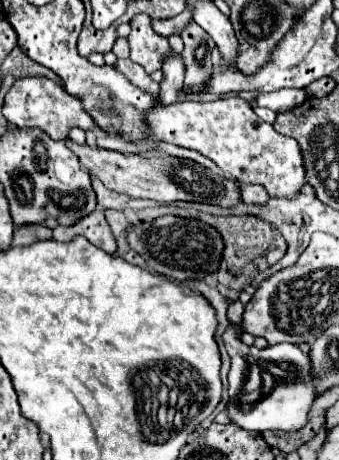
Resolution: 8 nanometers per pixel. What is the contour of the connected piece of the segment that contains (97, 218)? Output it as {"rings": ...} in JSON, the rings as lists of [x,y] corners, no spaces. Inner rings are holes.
{"rings":[[[92,211],[88,217],[80,219],[76,225],[72,227],[56,227],[54,229],[54,239],[56,241],[72,241],[74,237],[86,237],[92,245],[96,245],[98,249],[114,255],[116,253],[116,239],[110,231],[110,225],[104,219],[102,211]]]}

